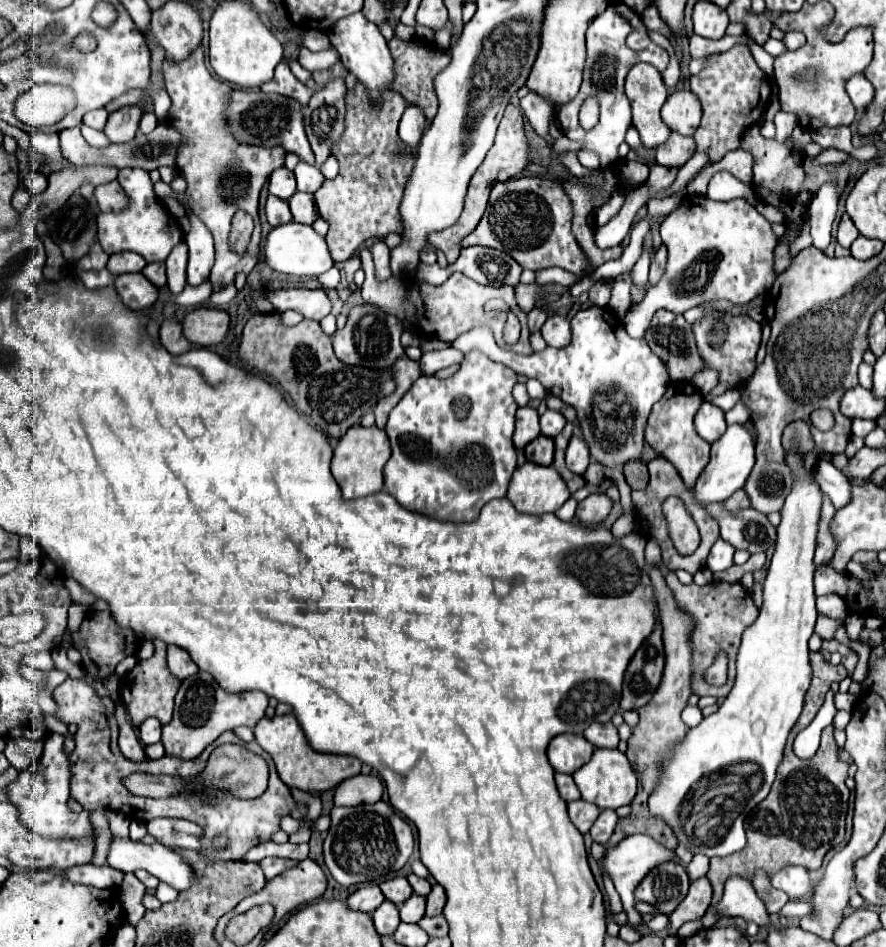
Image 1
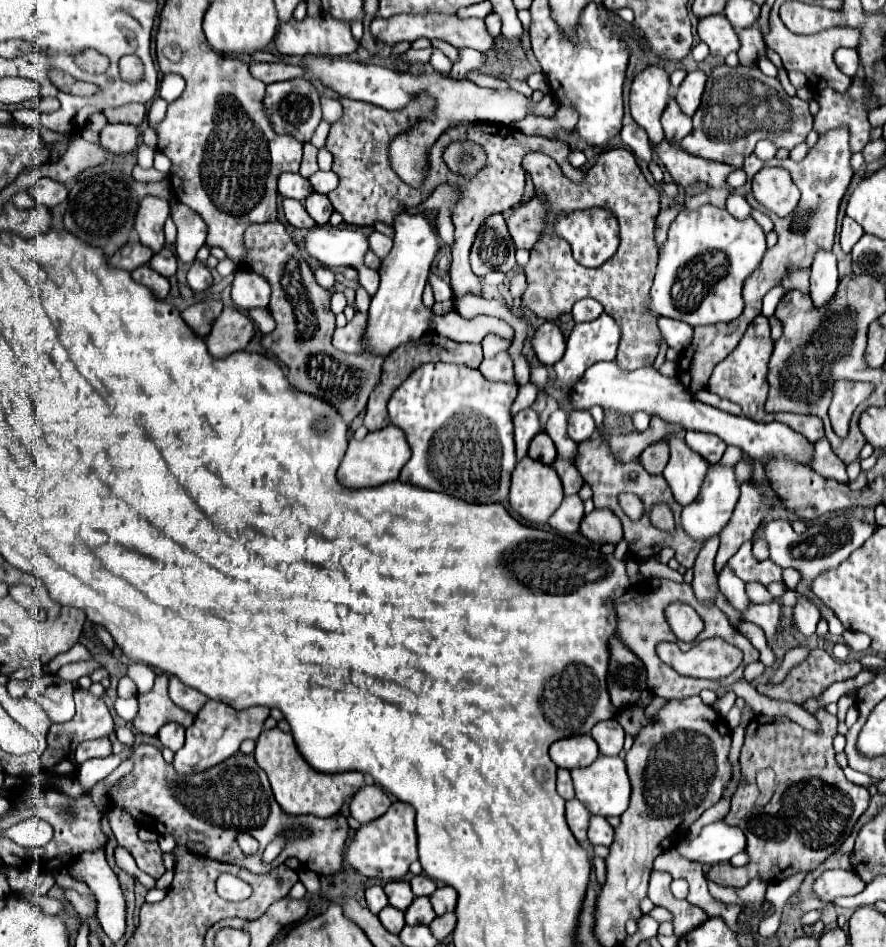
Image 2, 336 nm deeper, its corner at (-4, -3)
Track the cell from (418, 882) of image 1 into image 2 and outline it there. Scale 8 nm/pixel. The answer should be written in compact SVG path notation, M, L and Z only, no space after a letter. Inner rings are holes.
M419 874L411 878L411 890L415 896L431 896L437 890L437 884L429 876Z

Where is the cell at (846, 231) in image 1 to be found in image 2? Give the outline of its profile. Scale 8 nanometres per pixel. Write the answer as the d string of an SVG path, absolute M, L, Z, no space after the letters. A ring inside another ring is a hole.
M849 216L843 218L843 228L841 228L841 248L843 252L851 252L851 248L859 242L859 238L863 236L863 228Z

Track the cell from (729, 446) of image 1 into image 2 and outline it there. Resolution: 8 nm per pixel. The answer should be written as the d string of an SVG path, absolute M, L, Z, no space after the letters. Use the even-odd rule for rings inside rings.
M711 466L699 496L689 506L685 506L683 512L681 512L681 526L683 526L683 530L687 532L689 538L693 538L697 542L707 542L709 538L717 536L727 526L737 500L739 500L739 484L735 480L733 468Z

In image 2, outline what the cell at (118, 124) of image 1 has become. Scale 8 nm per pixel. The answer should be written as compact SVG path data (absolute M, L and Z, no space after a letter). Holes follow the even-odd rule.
M107 124L101 130L101 146L111 154L133 152L139 144L139 130L133 124Z

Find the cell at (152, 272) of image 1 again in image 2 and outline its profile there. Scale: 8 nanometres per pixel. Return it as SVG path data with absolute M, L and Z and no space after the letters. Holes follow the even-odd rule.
M165 246L161 252L157 252L157 254L149 260L149 266L151 266L155 272L159 272L161 276L171 278L171 276L175 274L175 270L177 270L177 258L175 258L175 254Z

